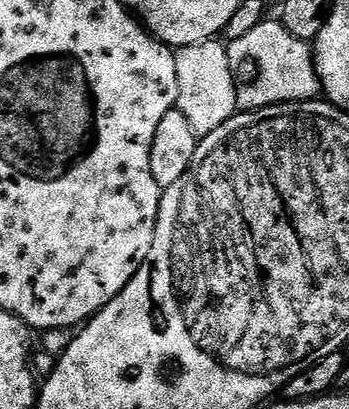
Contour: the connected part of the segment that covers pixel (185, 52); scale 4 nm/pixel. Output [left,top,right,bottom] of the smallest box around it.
[174,39,239,137]

